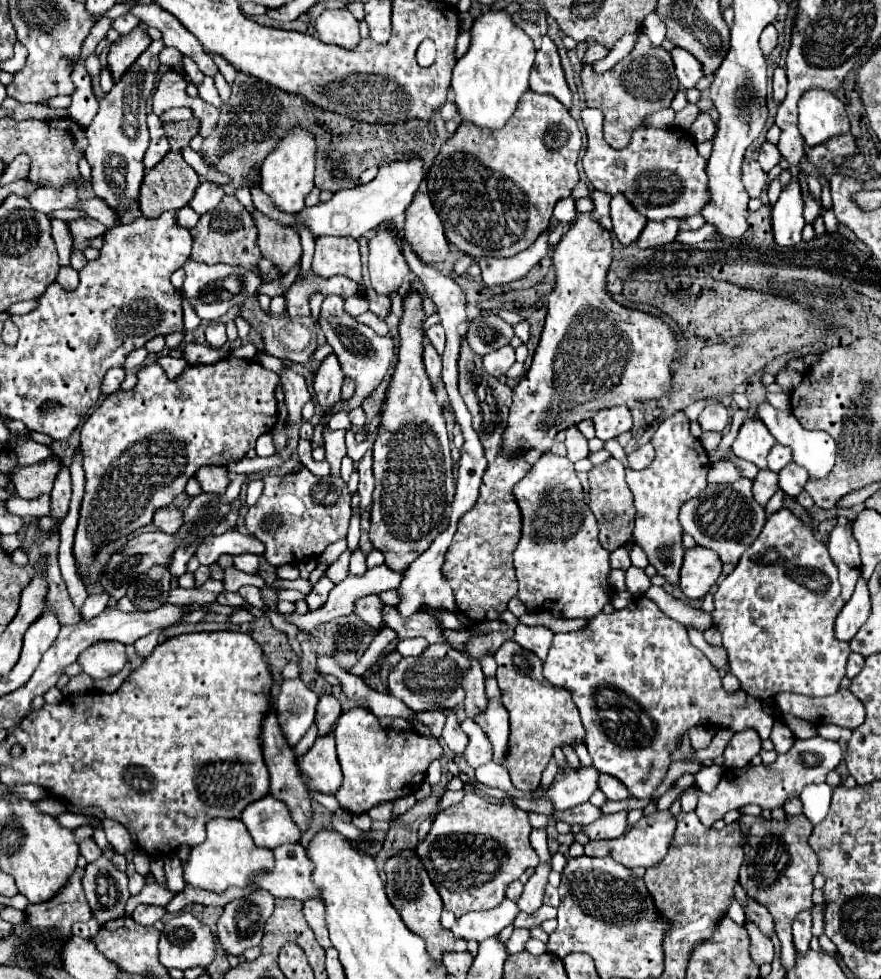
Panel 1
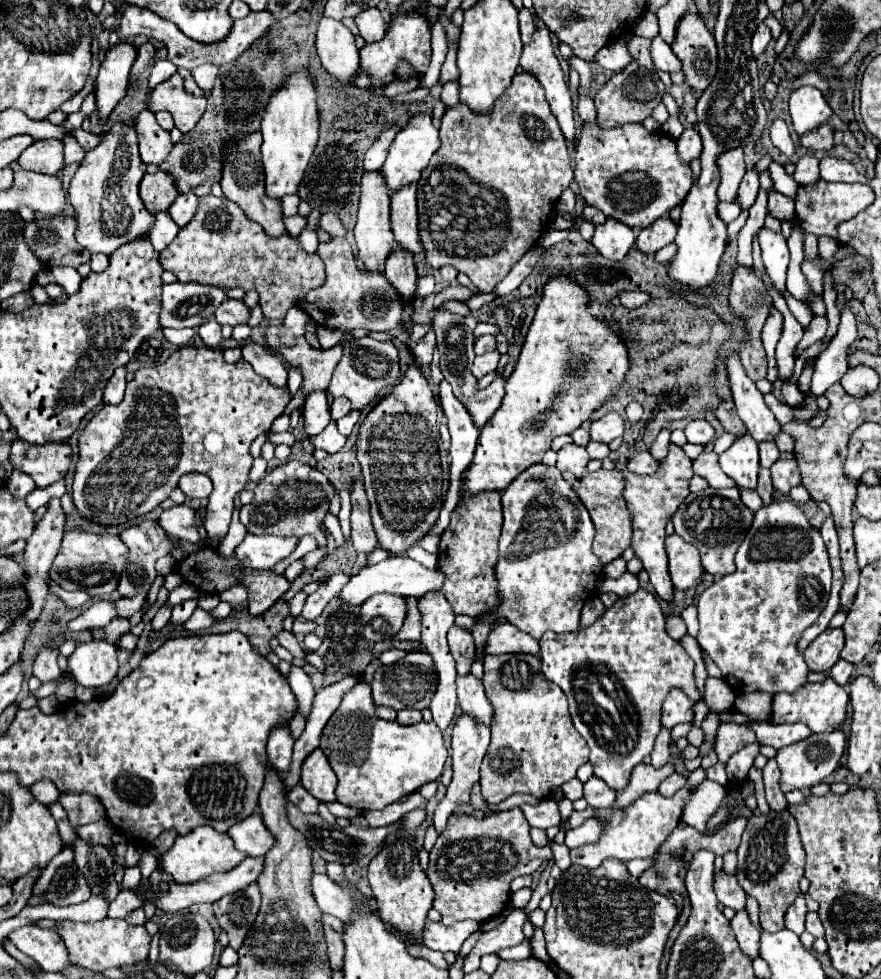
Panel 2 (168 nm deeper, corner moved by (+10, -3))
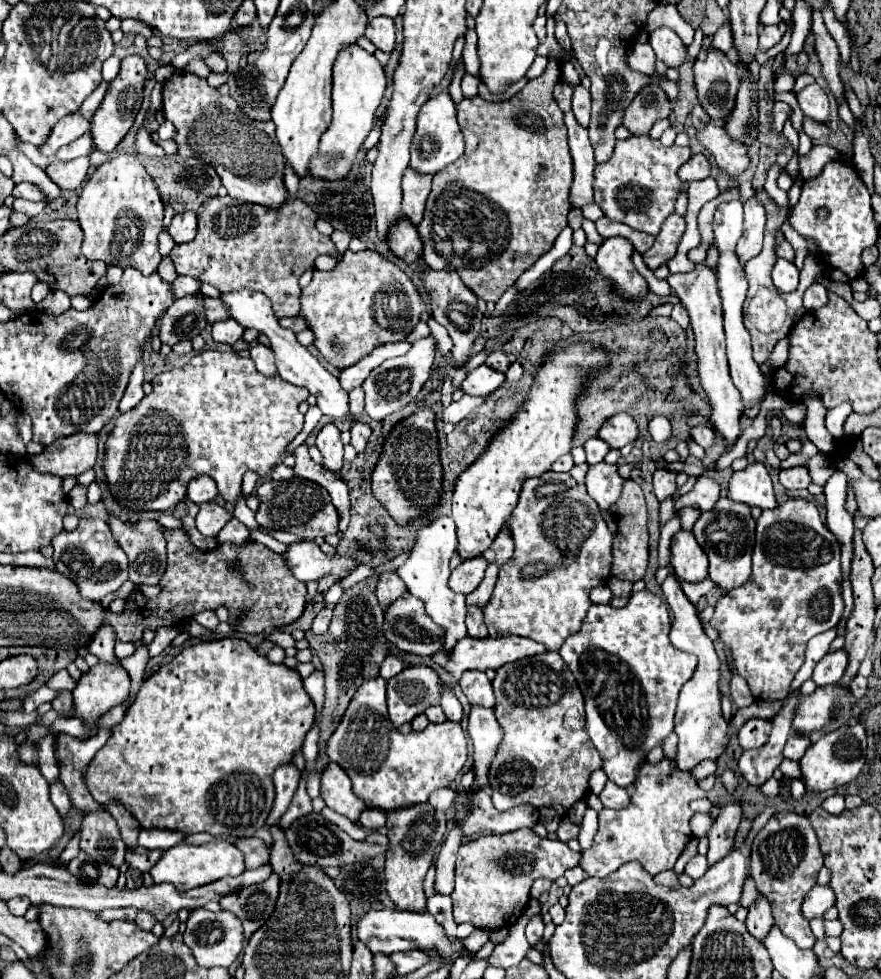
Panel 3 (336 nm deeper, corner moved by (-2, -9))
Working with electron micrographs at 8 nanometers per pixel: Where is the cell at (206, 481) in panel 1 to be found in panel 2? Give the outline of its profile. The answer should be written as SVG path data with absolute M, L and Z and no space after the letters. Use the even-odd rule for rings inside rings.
M184 474L178 482L178 488L188 496L188 498L198 498L204 500L212 492L212 482L204 474Z

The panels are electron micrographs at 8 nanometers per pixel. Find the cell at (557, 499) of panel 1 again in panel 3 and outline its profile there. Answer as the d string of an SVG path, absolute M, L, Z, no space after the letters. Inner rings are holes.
M544 472L538 478L528 478L520 492L520 502L514 508L508 530L514 540L514 556L500 566L498 582L492 598L486 604L484 622L490 638L524 636L544 644L548 650L558 650L564 640L576 634L590 608L590 588L604 584L612 566L612 534L602 518L602 510L588 496L586 486L578 484L570 474Z

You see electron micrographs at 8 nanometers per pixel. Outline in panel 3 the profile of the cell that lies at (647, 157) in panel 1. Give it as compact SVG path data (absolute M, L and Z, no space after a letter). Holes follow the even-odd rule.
M632 136L618 140L614 154L594 170L594 202L610 220L622 222L632 230L656 236L662 222L674 212L674 202L682 190L678 168L690 158L690 148L662 146L650 136Z

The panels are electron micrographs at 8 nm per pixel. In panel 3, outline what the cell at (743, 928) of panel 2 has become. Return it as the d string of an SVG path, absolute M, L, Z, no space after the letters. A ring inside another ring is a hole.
M758 894L756 902L752 902L752 906L748 908L746 926L748 926L750 934L752 934L754 938L758 938L758 940L764 940L764 936L768 934L768 930L774 926L770 902L768 902L768 898L764 898L762 894Z

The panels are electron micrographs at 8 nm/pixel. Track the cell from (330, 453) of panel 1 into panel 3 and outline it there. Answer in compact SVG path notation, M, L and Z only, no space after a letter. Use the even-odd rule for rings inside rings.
M326 424L318 432L315 445L323 455L323 466L326 470L337 474L343 466L344 444L341 432L334 424Z

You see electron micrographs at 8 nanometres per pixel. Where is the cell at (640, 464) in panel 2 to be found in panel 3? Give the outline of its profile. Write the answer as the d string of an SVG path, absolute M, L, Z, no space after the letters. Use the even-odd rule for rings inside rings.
M656 470L652 482L654 482L654 494L656 494L658 502L674 498L674 492L676 492L676 474L666 472L666 470Z

